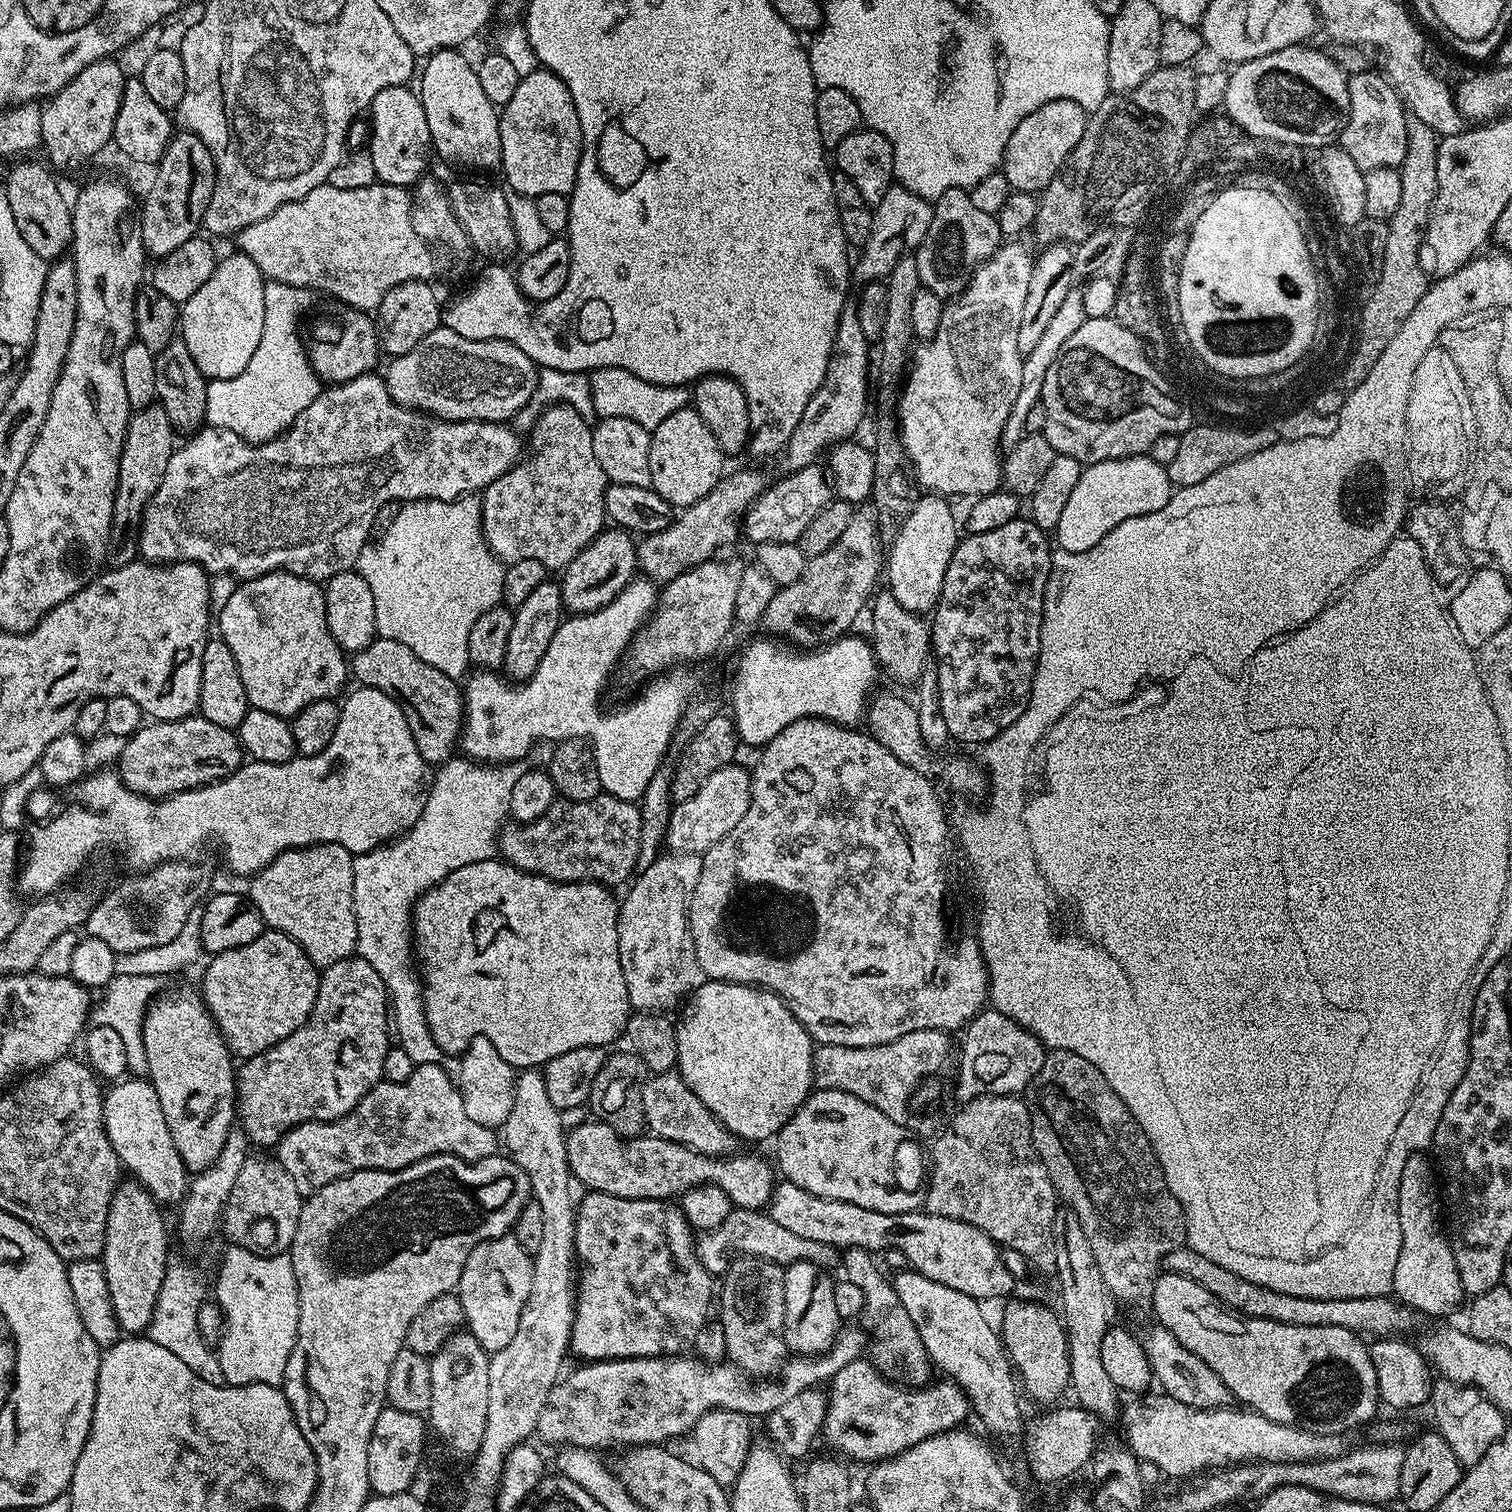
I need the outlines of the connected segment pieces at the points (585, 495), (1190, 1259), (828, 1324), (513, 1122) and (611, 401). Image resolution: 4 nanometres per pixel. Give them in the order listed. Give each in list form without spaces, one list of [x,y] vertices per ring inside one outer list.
[[[549,404],[536,417],[536,423],[530,429],[532,435],[532,448],[536,453],[533,456],[525,455],[523,459],[516,463],[509,472],[502,474],[502,478],[498,478],[485,488],[480,500],[480,513],[482,514],[482,530],[484,531],[484,540],[488,544],[488,549],[495,554],[505,565],[513,564],[519,560],[537,560],[542,562],[545,570],[562,570],[583,548],[585,548],[591,540],[593,540],[599,532],[604,531],[606,527],[606,517],[604,514],[604,495],[610,483],[608,475],[602,470],[602,466],[598,466],[598,458],[594,458],[594,442],[592,441],[593,425],[582,418],[582,414],[578,414],[578,410],[574,410],[570,404]]]
[[[1190,1247],[1176,1248],[1162,1262],[1165,1273],[1182,1278],[1190,1278],[1190,1282],[1198,1282],[1202,1290],[1214,1294],[1241,1316],[1253,1316],[1270,1322],[1282,1322],[1290,1326],[1342,1326],[1346,1330],[1357,1334],[1369,1332],[1372,1338],[1388,1338],[1393,1334],[1400,1334],[1404,1327],[1414,1317],[1413,1309],[1401,1306],[1395,1299],[1388,1296],[1371,1296],[1370,1298],[1338,1298],[1337,1300],[1323,1300],[1322,1298],[1298,1298],[1294,1294],[1278,1294],[1278,1290],[1270,1290],[1258,1282],[1250,1282],[1238,1274],[1231,1273],[1223,1266],[1210,1262],[1202,1254],[1198,1254]]]
[[[810,1262],[787,1265],[784,1274],[786,1286],[786,1322],[784,1341],[789,1353],[796,1356],[820,1356],[832,1349],[841,1331],[842,1321],[838,1306],[834,1306],[834,1280],[825,1269]]]
[[[524,1070],[516,1077],[516,1089],[514,1090],[514,1106],[510,1110],[510,1118],[506,1118],[506,1122],[502,1125],[502,1144],[506,1149],[507,1155],[516,1163],[519,1168],[524,1171],[526,1178],[532,1187],[531,1199],[538,1206],[542,1206],[543,1215],[543,1237],[540,1248],[532,1256],[532,1281],[530,1282],[530,1298],[526,1298],[526,1306],[522,1306],[522,1318],[518,1318],[518,1330],[514,1334],[514,1338],[510,1338],[509,1344],[502,1346],[503,1352],[508,1352],[508,1356],[528,1356],[528,1360],[532,1360],[532,1368],[548,1368],[548,1364],[552,1364],[552,1360],[556,1360],[556,1365],[563,1367],[566,1357],[569,1355],[568,1346],[569,1334],[572,1332],[572,1314],[574,1311],[574,1268],[572,1272],[572,1264],[574,1265],[575,1237],[576,1237],[576,1214],[574,1209],[574,1193],[568,1187],[572,1171],[568,1168],[568,1159],[566,1158],[566,1129],[560,1120],[561,1109],[554,1106],[554,1102],[550,1102],[550,1097],[546,1095],[546,1082],[544,1081],[543,1071],[540,1070]]]
[[[622,367],[597,368],[589,375],[589,388],[599,417],[603,419],[610,417],[630,418],[631,421],[636,422],[649,432],[660,426],[671,414],[687,407],[690,402],[690,394],[685,387],[652,384]]]

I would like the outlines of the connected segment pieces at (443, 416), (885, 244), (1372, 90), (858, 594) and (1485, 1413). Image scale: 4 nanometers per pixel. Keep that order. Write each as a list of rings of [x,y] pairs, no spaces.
[[[441,326],[426,334],[410,354],[402,354],[391,361],[386,371],[386,383],[392,399],[404,408],[415,408],[434,416],[438,420],[486,420],[508,422],[518,410],[533,403],[538,383],[538,365],[518,346],[509,340],[471,340],[454,334],[446,326]]]
[[[894,186],[882,198],[882,202],[875,205],[872,214],[872,233],[870,238],[859,249],[860,261],[855,261],[854,276],[860,282],[880,282],[892,273],[896,263],[904,255],[920,247],[926,238],[932,221],[933,205],[923,197],[911,192],[903,186]]]
[[[1379,71],[1354,72],[1348,77],[1350,114],[1344,131],[1338,137],[1340,147],[1365,170],[1399,168],[1406,158],[1409,113],[1399,94]]]
[[[860,506],[853,511],[850,526],[842,533],[842,538],[826,550],[826,554],[818,554],[807,561],[807,568],[793,584],[785,583],[770,600],[770,606],[766,606],[766,614],[762,621],[765,633],[776,638],[783,638],[789,645],[799,646],[804,650],[815,650],[825,644],[840,639],[849,631],[848,628],[860,616],[860,611],[869,607],[874,593],[877,591],[876,579],[881,579],[882,565],[886,556],[880,552],[880,540],[882,533],[876,515],[876,509],[872,506]]]
[[[1443,1378],[1437,1381],[1430,1388],[1432,1416],[1436,1419],[1435,1431],[1448,1443],[1461,1466],[1474,1465],[1504,1432],[1505,1413],[1499,1412],[1487,1396],[1483,1396],[1470,1384],[1455,1384],[1453,1380]]]

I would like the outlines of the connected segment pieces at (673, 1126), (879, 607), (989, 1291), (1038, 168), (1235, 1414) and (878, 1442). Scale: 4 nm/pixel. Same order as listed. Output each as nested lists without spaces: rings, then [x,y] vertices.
[[[675,1071],[653,1075],[645,1079],[643,1086],[644,1123],[651,1135],[717,1158],[731,1156],[737,1151],[738,1138],[735,1134],[720,1125],[718,1118],[706,1110],[702,1098],[698,1098],[698,1094],[694,1094],[694,1090],[690,1090]]]
[[[887,590],[875,593],[870,604],[871,612],[870,643],[876,654],[877,665],[883,671],[884,668],[888,671],[890,679],[897,680],[900,684],[915,685],[920,679],[923,668],[930,661],[930,653],[933,651],[929,621],[923,615],[906,610],[906,606],[901,606],[898,598],[894,598],[894,594]]]
[[[787,1182],[777,1183],[773,1187],[766,1212],[774,1222],[786,1226],[786,1230],[802,1238],[810,1238],[810,1242],[829,1244],[837,1250],[864,1248],[873,1254],[883,1253],[885,1248],[902,1250],[909,1265],[926,1278],[960,1290],[979,1302],[1006,1295],[1014,1284],[996,1241],[961,1220],[942,1218],[926,1210],[898,1214],[866,1210],[866,1206],[854,1206],[854,1202],[818,1198],[810,1194],[810,1190],[802,1190]]]
[[[1073,100],[1046,102],[1034,110],[1010,134],[1010,142],[1004,151],[1002,171],[1010,186],[1017,192],[1043,193],[1048,183],[1060,173],[1068,162],[1068,155],[1078,146],[1088,125],[1086,109]]]
[[[1141,1395],[1133,1399],[1136,1400],[1133,1404],[1123,1405],[1126,1447],[1137,1460],[1145,1465],[1153,1464],[1168,1476],[1192,1476],[1195,1472],[1204,1474],[1209,1470],[1253,1462],[1310,1464],[1315,1460],[1337,1457],[1346,1448],[1340,1436],[1323,1436],[1320,1432],[1295,1428],[1292,1424],[1279,1424],[1244,1406],[1191,1408],[1173,1396],[1152,1395]]]
[[[871,1359],[850,1362],[832,1376],[832,1389],[827,1389],[828,1413],[822,1429],[823,1439],[828,1439],[836,1448],[844,1448],[843,1455],[849,1461],[879,1462],[912,1448],[926,1438],[953,1431],[963,1425],[960,1423],[967,1416],[969,1418],[969,1400],[959,1385],[948,1378],[941,1380],[941,1384],[932,1382],[909,1390],[882,1375],[872,1365]]]

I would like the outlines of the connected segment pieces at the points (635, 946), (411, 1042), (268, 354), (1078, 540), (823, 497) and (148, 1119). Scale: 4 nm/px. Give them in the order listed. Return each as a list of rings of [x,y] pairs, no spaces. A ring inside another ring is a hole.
[[[681,852],[661,854],[649,868],[643,869],[631,881],[633,884],[628,897],[619,901],[618,954],[622,962],[622,974],[626,978],[628,1003],[636,1012],[667,1013],[669,1011],[667,1008],[674,1007],[676,1003],[679,1005],[705,983],[706,977],[704,971],[698,966],[694,942],[688,935],[688,903],[694,894],[694,886],[698,886],[701,870],[700,856]]]
[[[468,758],[447,760],[431,777],[432,789],[418,822],[399,838],[352,858],[354,914],[358,922],[355,955],[370,962],[386,986],[399,1048],[406,1050],[417,1065],[439,1064],[453,1078],[459,1077],[460,1061],[446,1058],[426,1022],[422,980],[414,963],[412,909],[420,897],[437,888],[454,870],[497,855],[500,830],[510,816],[510,793],[525,770],[520,762],[485,766]]]
[[[268,280],[265,286],[265,298],[268,302],[270,302],[270,314],[268,314],[265,318],[265,326],[262,329],[262,340],[258,344],[258,350],[254,351],[254,356],[250,359],[250,362],[246,365],[246,370],[242,372],[236,378],[226,378],[225,380],[208,380],[208,389],[206,390],[206,414],[204,415],[205,421],[213,428],[221,428],[222,430],[234,430],[234,434],[238,434],[242,437],[243,440],[247,440],[249,444],[264,444],[268,440],[272,440],[275,436],[282,435],[288,427],[292,425],[294,422],[294,418],[298,418],[298,414],[302,414],[302,410],[306,410],[306,406],[310,406],[310,402],[314,402],[314,398],[318,398],[322,391],[322,381],[319,376],[316,375],[314,369],[312,369],[312,364],[308,361],[308,353],[306,351],[305,341],[302,339],[302,332],[300,336],[300,315],[303,314],[304,311],[307,310],[308,307],[312,304],[312,296],[314,297],[313,289],[311,288],[303,288],[302,286],[290,286],[289,284],[283,284],[282,282],[278,282],[277,280]]]
[[[1147,454],[1089,464],[1081,471],[1078,486],[1074,486],[1062,509],[1054,540],[1060,543],[1057,545],[1065,552],[1090,550],[1098,546],[1098,542],[1102,542],[1102,538],[1106,538],[1114,526],[1126,522],[1126,518],[1162,510],[1162,506],[1170,502],[1173,491],[1174,485],[1168,477],[1167,467],[1154,462]]]
[[[813,462],[800,471],[783,475],[783,479],[774,486],[769,485],[742,518],[745,537],[748,536],[758,546],[762,544],[787,546],[799,541],[802,530],[806,530],[806,526],[814,522],[816,515],[834,496],[834,488],[825,469],[823,467],[820,469],[818,465],[819,463]]]
[[[124,1078],[109,1088],[112,1089],[103,1093],[104,1129],[121,1165],[132,1171],[129,1173],[157,1204],[179,1205],[188,1194],[190,1173],[174,1146],[174,1138],[170,1138],[170,1126],[166,1126],[166,1114],[162,1114],[162,1102],[158,1102],[152,1081],[147,1078]]]

